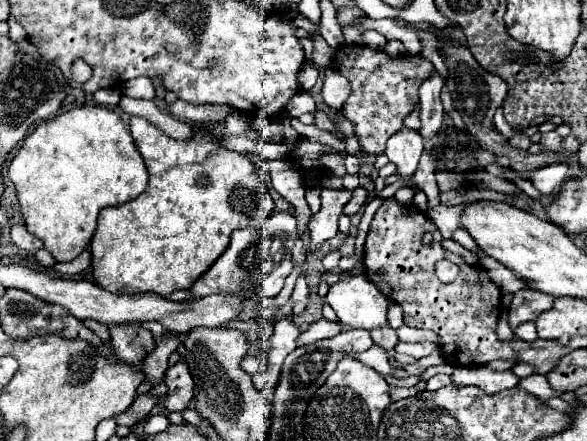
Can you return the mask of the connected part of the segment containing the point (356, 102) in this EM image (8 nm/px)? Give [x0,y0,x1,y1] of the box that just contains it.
[334,47,434,155]

